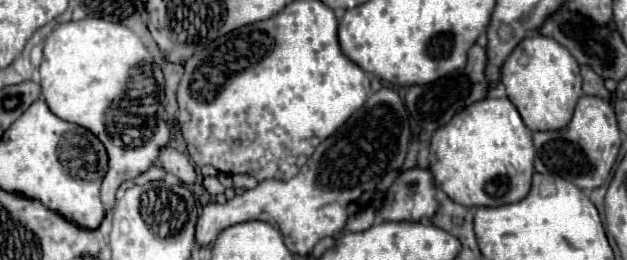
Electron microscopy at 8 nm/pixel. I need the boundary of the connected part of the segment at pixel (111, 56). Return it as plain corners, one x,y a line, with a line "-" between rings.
103,18
61,24
43,46
39,72
49,110
61,120
91,130
109,154
109,170
101,184
101,202
107,212
113,208
117,188
151,168
171,136
163,118
163,98
119,98
125,92
131,68
149,62
151,54
133,30

